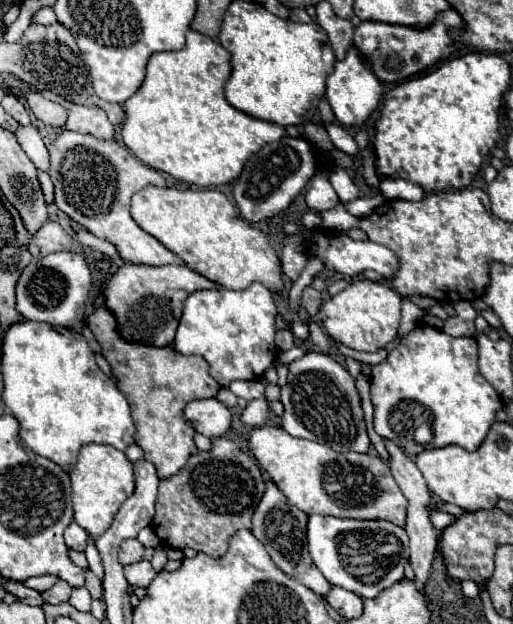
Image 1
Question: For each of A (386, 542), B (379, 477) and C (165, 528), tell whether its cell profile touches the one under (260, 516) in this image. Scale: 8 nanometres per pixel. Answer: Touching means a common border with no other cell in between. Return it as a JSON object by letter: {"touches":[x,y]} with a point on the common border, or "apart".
{"A":{"touches":[310,555]},"B":{"touches":[288,499]},"C":{"touches":[256,506]}}

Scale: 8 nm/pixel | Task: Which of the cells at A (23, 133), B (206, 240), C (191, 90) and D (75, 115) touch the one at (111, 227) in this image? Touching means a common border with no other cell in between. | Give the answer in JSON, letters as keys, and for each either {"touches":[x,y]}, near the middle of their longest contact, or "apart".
{"A":{"touches":[48,156]},"B":{"touches":[146,230]},"C":{"touches":[139,158]},"D":{"touches":[90,134]}}

